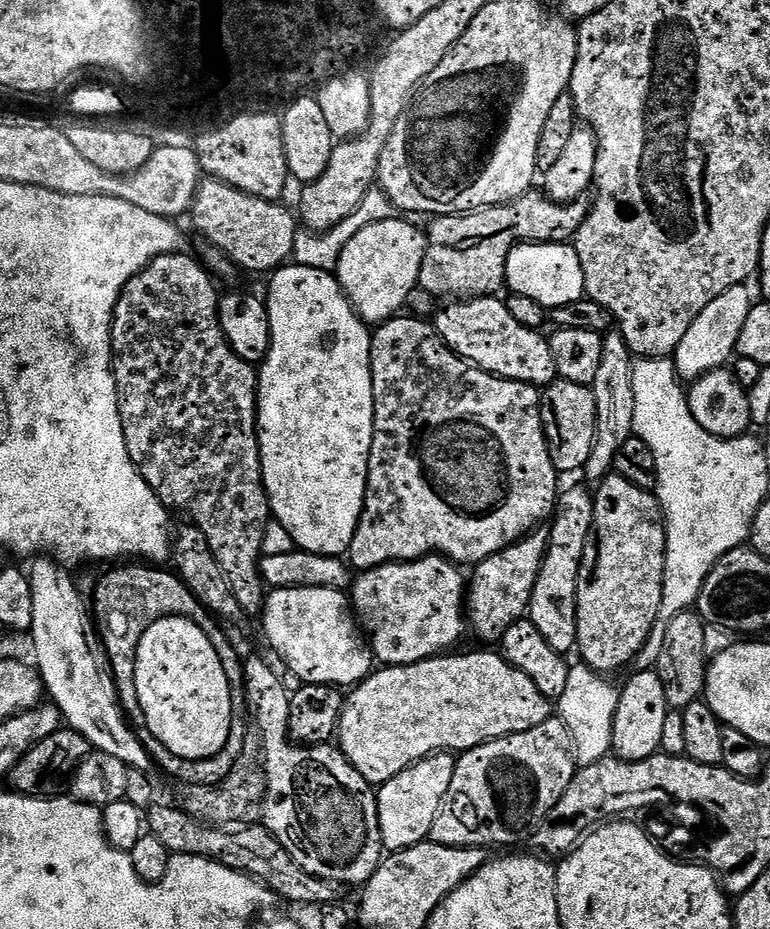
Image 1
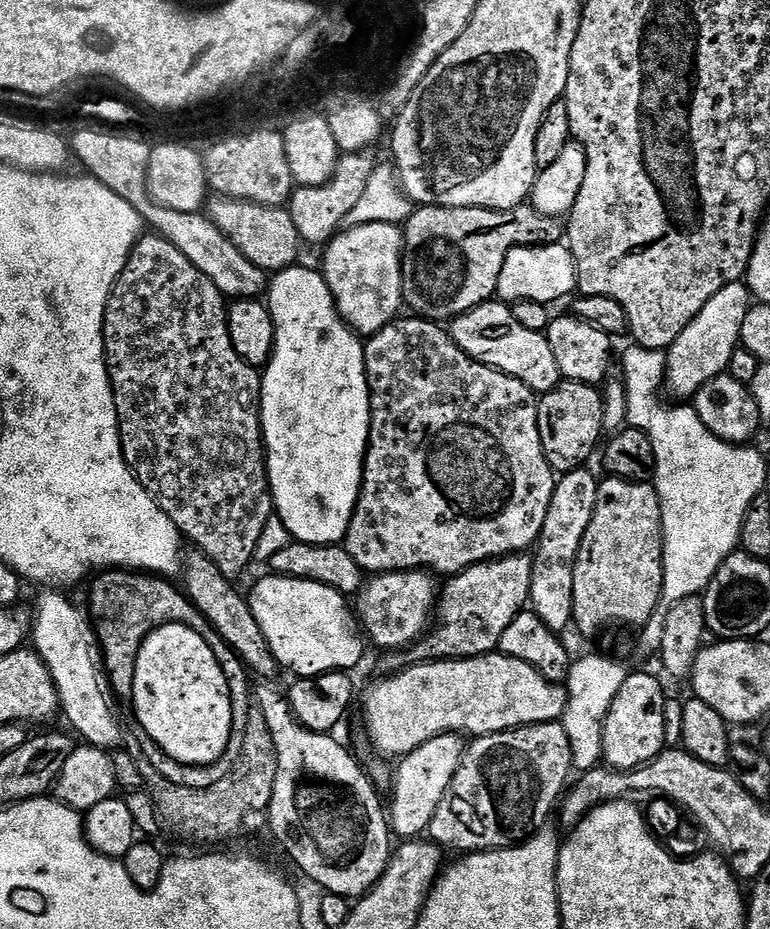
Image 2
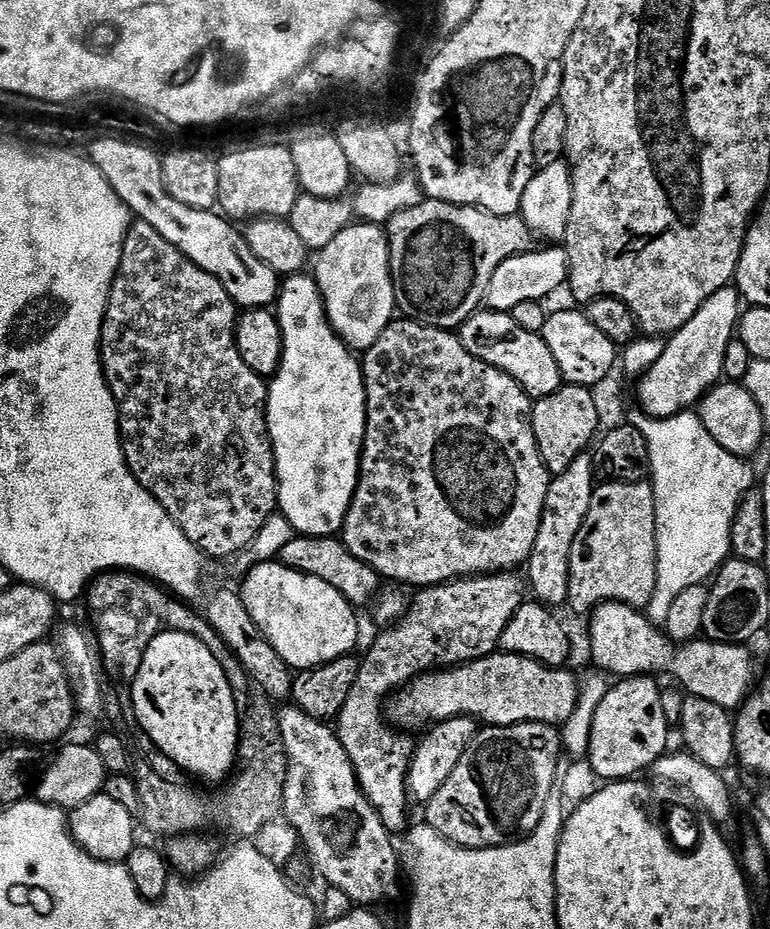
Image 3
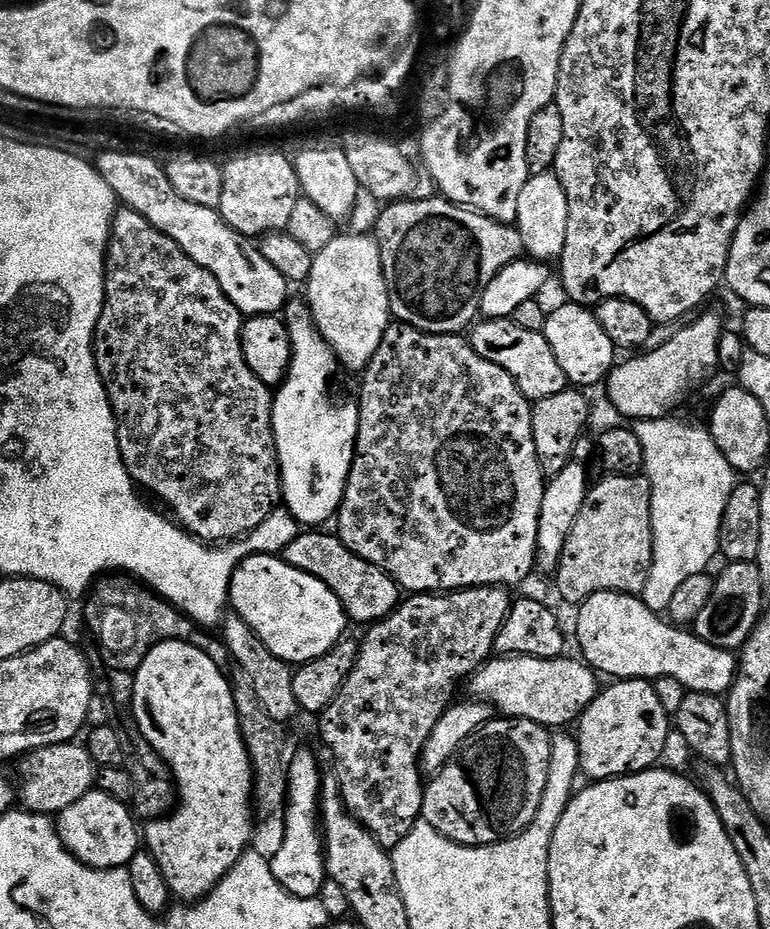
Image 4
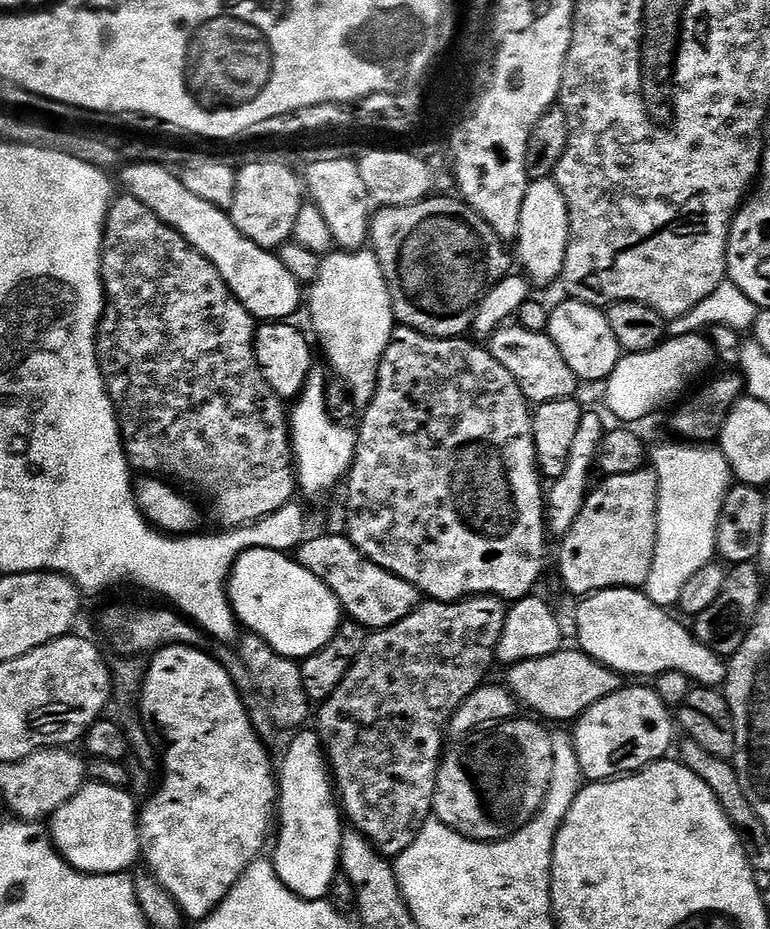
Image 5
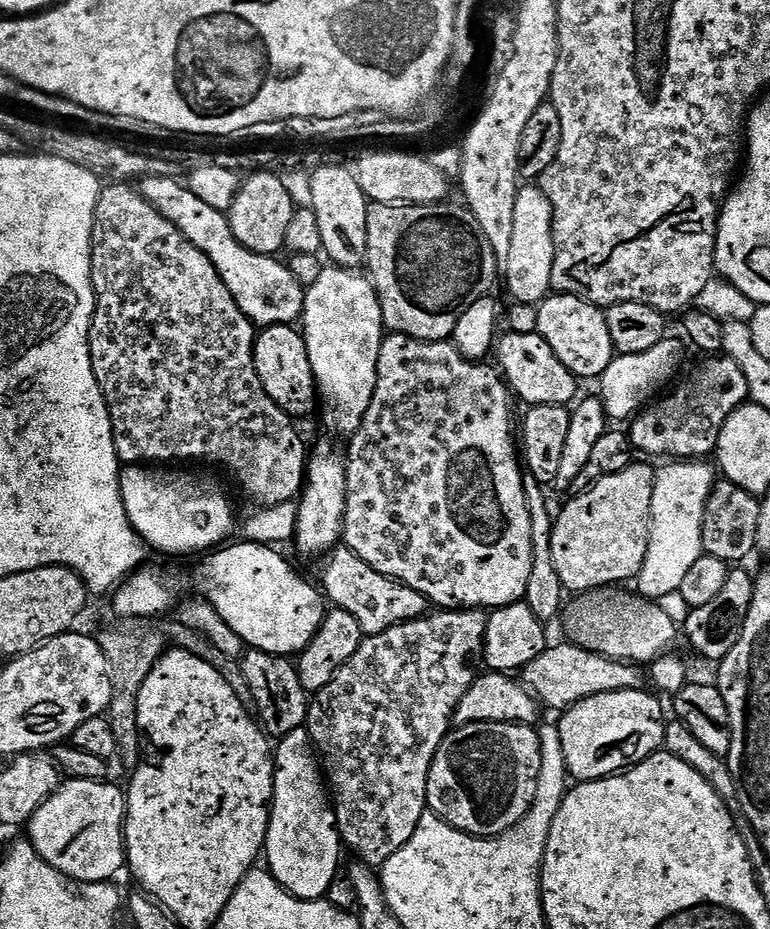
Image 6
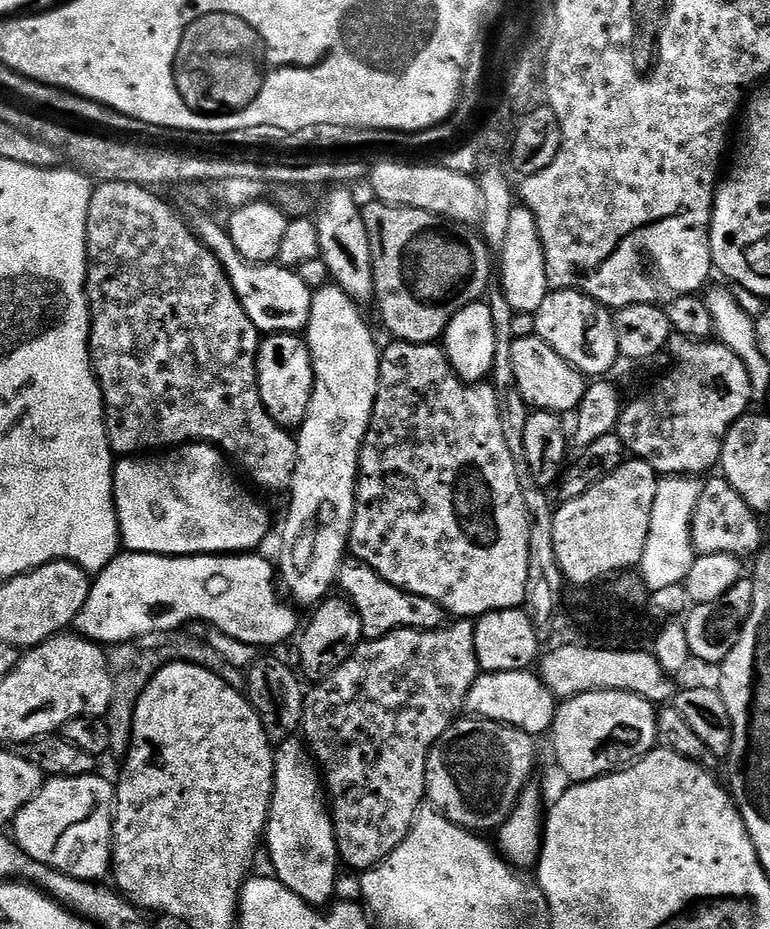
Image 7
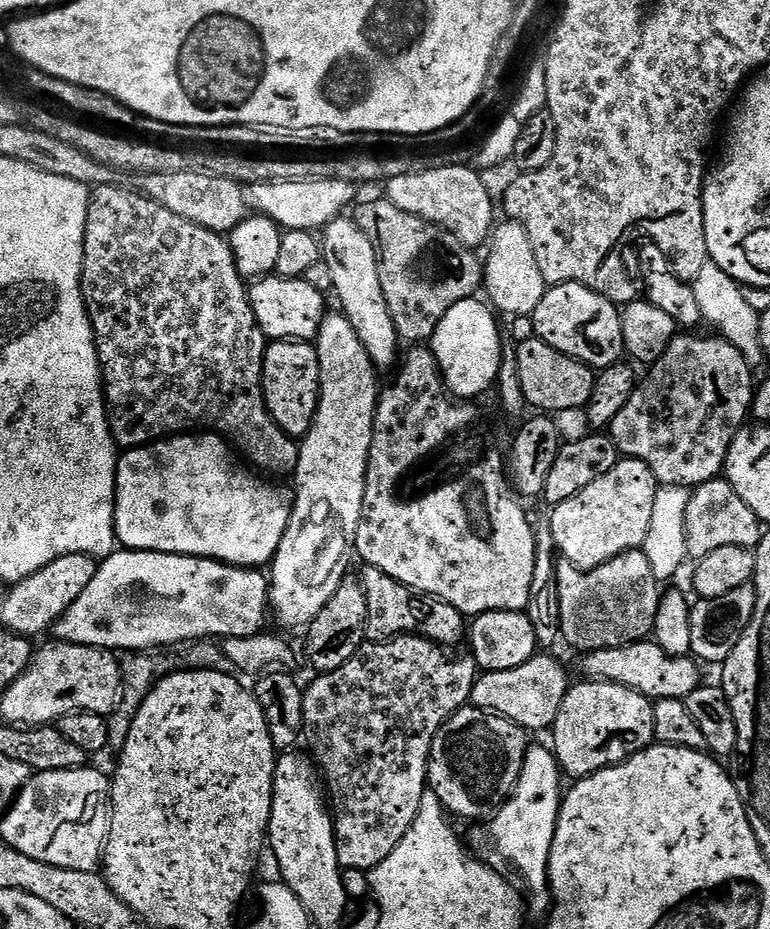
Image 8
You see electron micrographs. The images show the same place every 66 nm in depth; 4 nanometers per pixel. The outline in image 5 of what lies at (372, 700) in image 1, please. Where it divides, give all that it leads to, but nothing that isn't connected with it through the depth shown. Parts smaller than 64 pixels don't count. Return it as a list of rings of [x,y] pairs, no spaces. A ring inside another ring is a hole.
[[[561,650],[546,658],[534,658],[521,664],[513,664],[507,669],[506,688],[521,705],[524,704],[537,717],[548,720],[575,721],[594,702],[602,702],[610,694],[625,687],[625,677],[619,672],[602,666],[597,660],[591,660],[579,650],[567,652]],[[540,715],[540,716],[539,716]],[[548,719],[548,720],[547,720]]]

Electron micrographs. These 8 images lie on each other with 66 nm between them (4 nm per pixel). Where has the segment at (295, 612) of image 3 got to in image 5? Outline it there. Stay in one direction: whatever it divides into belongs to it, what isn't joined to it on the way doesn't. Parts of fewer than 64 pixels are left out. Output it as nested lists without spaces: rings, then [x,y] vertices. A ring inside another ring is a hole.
[[[250,548],[237,557],[226,580],[226,593],[237,621],[251,635],[260,637],[279,656],[297,662],[319,652],[342,623],[342,609],[331,590],[295,559],[274,550]]]

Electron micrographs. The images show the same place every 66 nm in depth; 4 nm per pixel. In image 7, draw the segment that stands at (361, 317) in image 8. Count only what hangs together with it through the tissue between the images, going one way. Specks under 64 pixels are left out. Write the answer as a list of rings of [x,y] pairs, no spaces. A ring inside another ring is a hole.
[[[336,186],[324,200],[320,208],[320,216],[315,217],[318,230],[318,246],[320,255],[328,267],[328,275],[335,287],[345,292],[350,299],[357,302],[371,301],[376,295],[374,286],[374,266],[370,250],[370,234],[366,230],[366,222],[361,205],[356,205],[352,197],[353,189],[348,186]]]

